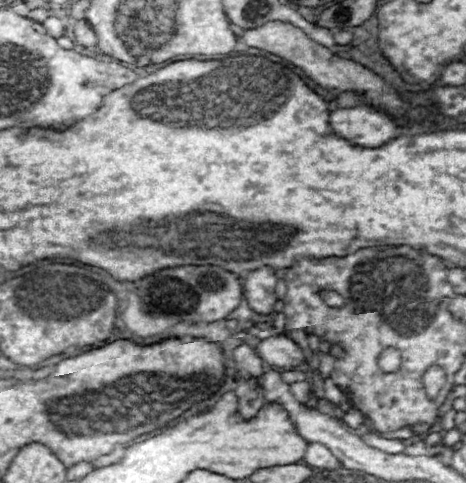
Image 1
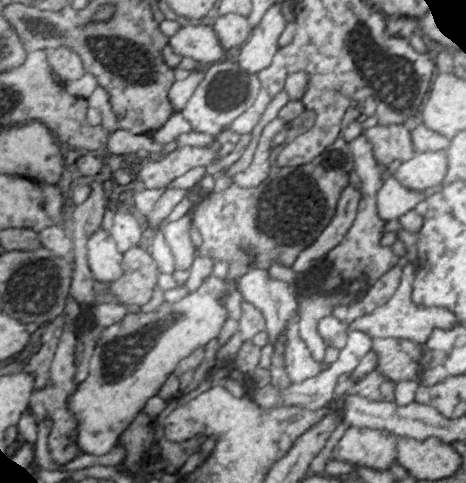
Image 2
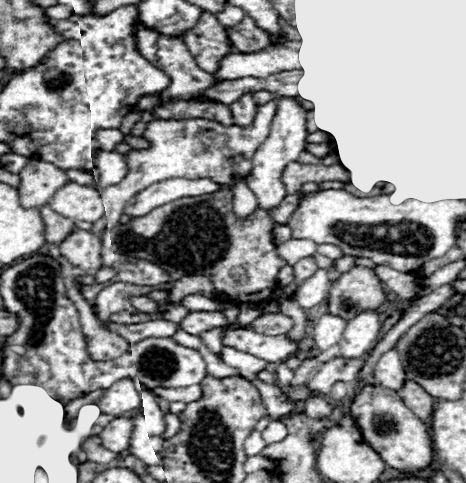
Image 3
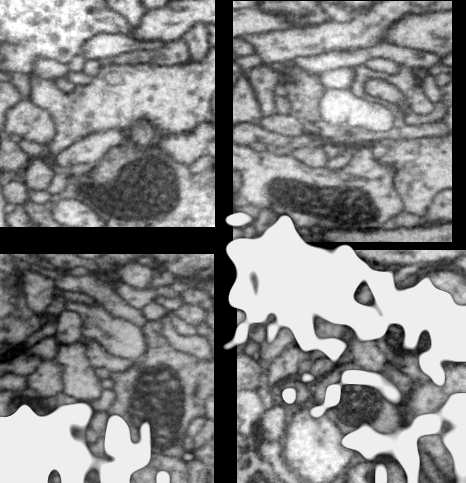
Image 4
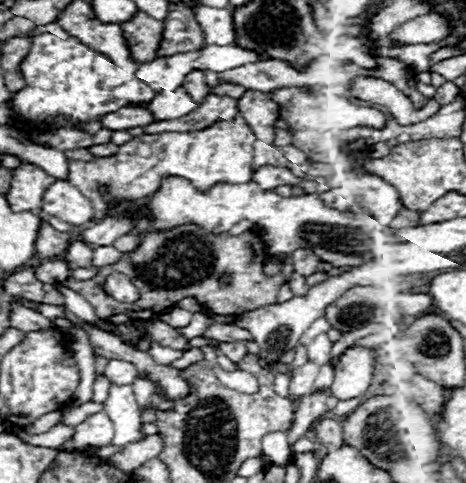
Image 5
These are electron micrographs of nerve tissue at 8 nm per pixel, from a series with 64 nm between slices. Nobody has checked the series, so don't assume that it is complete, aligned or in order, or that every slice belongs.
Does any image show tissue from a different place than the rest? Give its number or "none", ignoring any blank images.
1

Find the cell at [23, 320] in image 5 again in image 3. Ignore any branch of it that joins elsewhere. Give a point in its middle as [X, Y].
[3, 325]

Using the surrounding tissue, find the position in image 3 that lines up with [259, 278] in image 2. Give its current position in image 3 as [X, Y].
[263, 203]

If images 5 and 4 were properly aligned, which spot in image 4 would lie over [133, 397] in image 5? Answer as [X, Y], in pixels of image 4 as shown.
[82, 351]

